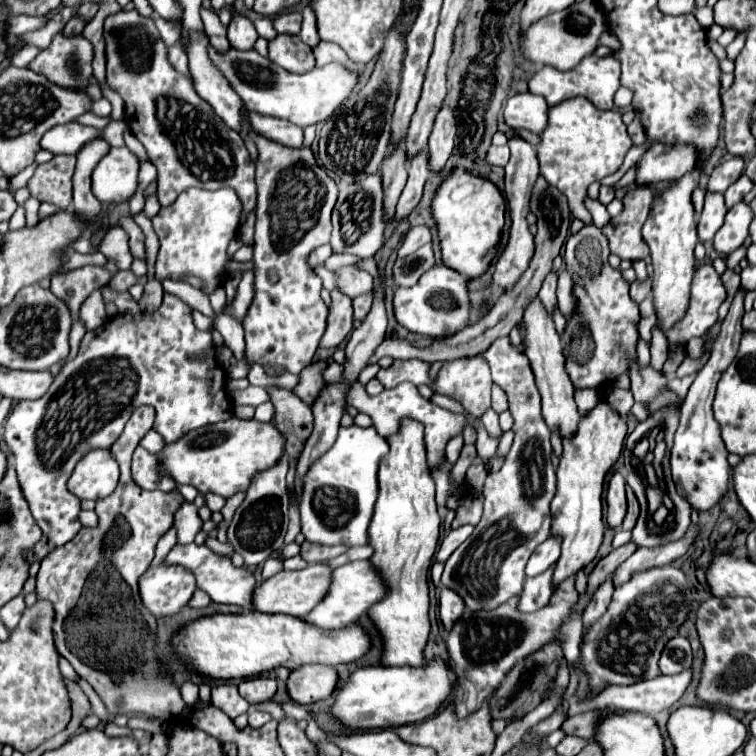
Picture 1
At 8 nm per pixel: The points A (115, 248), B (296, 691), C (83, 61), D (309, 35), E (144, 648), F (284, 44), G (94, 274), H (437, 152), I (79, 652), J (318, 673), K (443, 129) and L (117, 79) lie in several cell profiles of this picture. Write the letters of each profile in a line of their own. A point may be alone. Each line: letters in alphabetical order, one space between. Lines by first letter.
A
B J
C
D
E I
F
G
H K
L

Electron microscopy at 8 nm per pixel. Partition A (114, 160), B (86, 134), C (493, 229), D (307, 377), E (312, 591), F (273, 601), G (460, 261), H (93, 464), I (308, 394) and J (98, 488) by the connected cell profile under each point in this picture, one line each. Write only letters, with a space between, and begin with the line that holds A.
A
B
C G
D I
E F
H J

